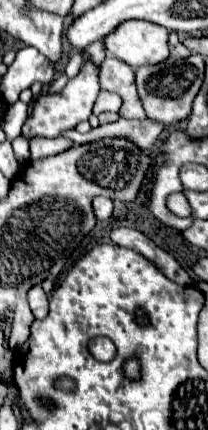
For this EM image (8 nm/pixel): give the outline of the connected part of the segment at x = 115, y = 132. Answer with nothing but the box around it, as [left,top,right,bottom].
[63,120,164,152]

